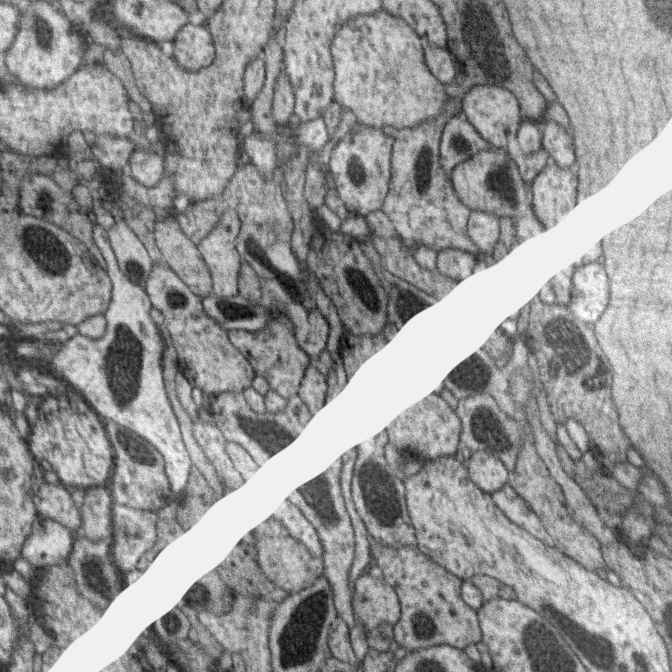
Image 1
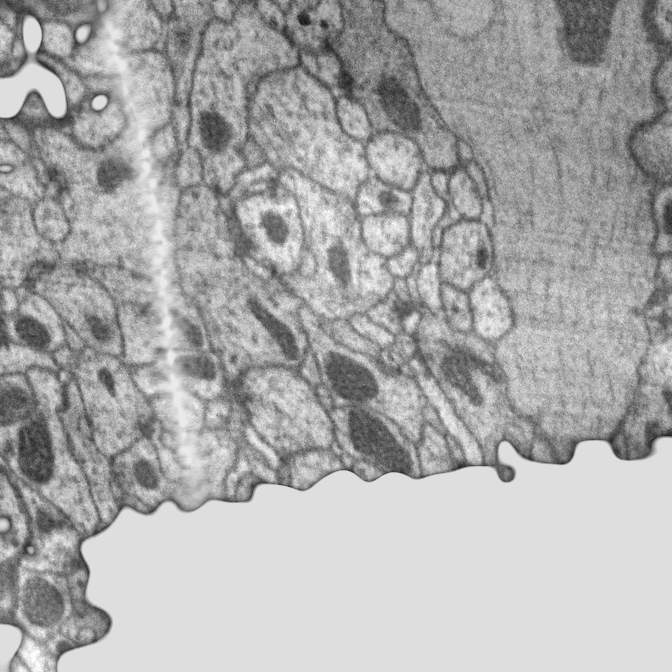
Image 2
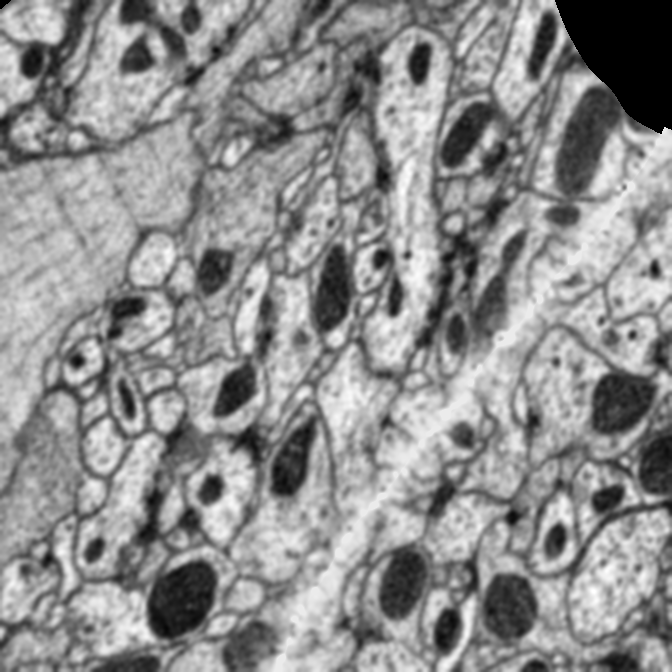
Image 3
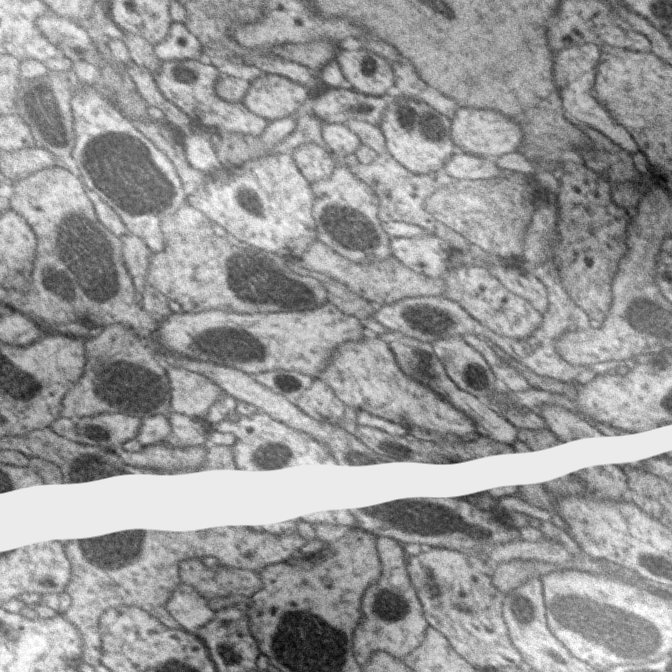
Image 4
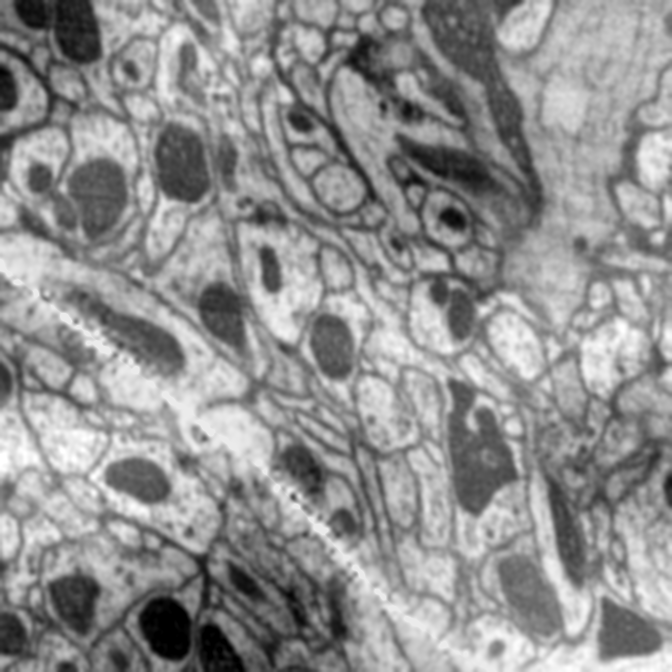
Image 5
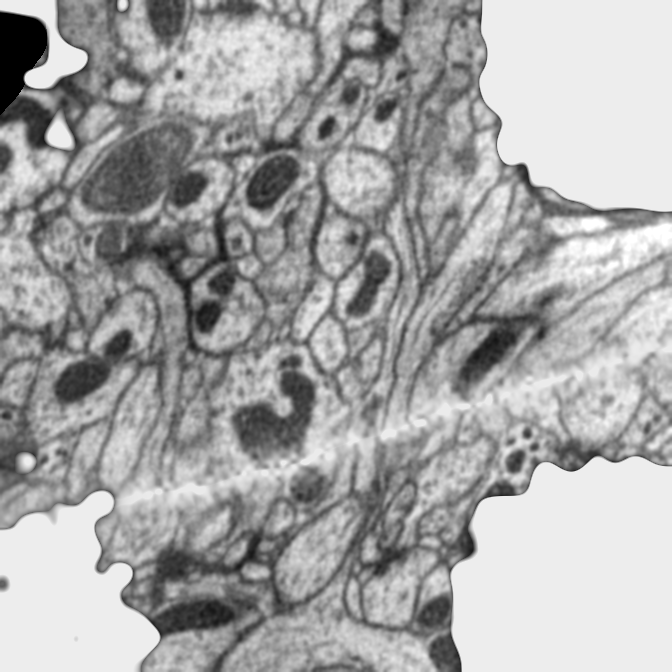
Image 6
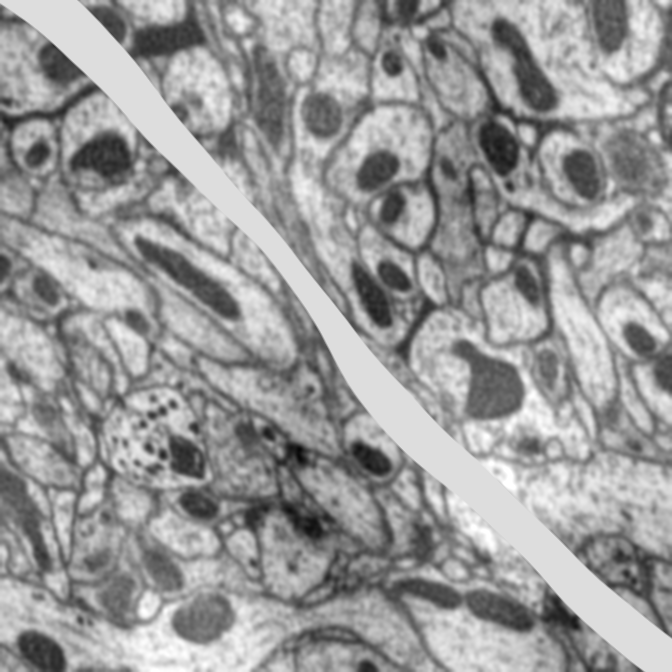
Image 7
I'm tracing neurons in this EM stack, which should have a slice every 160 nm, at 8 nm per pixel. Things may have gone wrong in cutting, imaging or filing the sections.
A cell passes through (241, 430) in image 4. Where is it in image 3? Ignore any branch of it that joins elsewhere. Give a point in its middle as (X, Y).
(461, 439)

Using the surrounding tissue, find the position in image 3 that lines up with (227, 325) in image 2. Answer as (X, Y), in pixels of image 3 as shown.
(326, 479)

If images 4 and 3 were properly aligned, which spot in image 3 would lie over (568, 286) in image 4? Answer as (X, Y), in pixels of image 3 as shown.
(296, 160)

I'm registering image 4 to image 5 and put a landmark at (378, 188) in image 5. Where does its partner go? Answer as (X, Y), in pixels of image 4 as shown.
(300, 81)

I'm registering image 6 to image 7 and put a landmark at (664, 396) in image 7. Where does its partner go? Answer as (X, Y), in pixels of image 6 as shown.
(75, 412)

